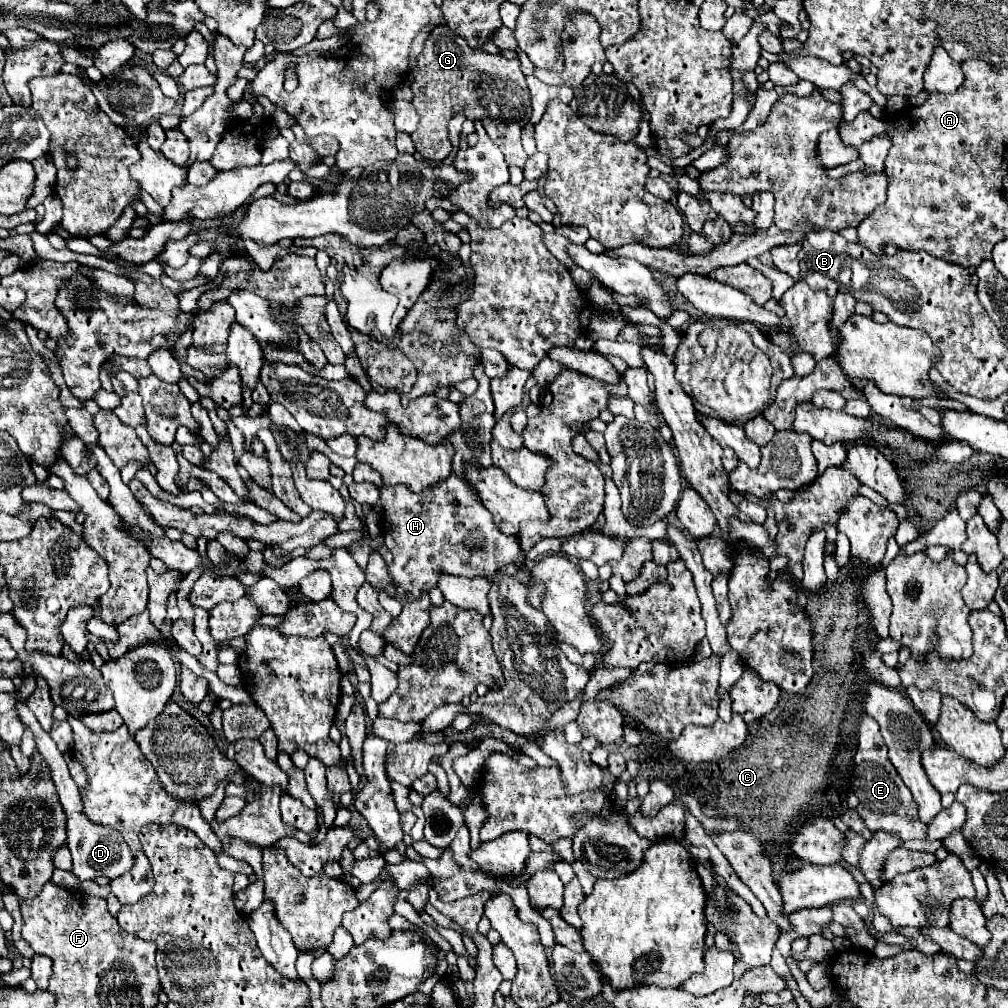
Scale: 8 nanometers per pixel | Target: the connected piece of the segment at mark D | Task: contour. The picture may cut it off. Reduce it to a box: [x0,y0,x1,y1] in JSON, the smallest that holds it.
[16,703,134,880]

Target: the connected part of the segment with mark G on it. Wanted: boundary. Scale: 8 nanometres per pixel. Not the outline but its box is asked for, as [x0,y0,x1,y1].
[410,25,532,167]

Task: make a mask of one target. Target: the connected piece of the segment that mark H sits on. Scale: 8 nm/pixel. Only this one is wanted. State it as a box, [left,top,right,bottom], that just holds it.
[354,463,526,605]

